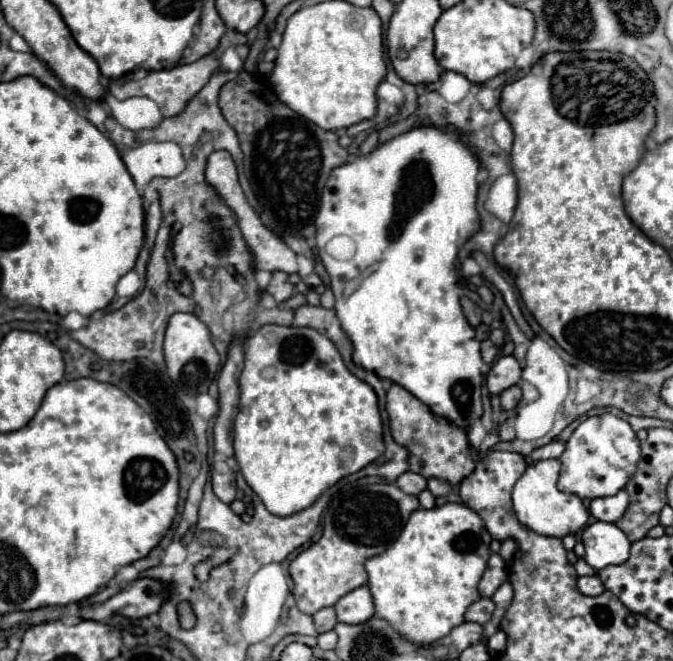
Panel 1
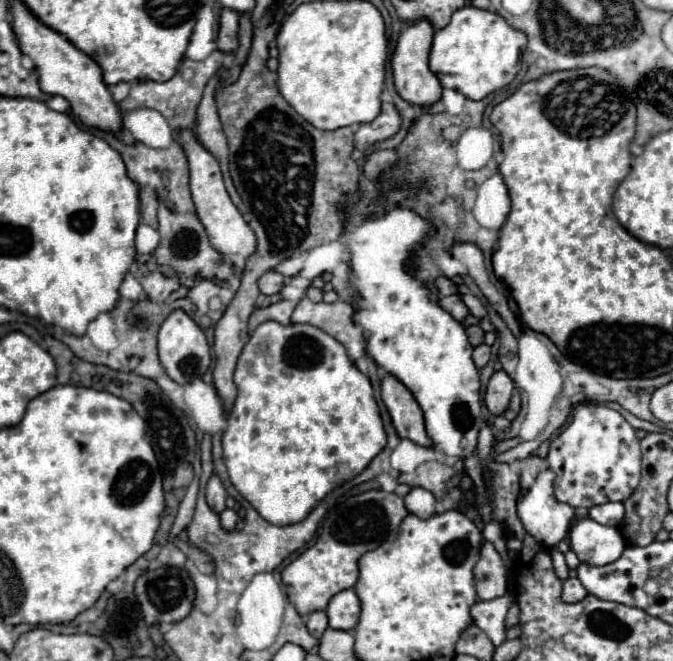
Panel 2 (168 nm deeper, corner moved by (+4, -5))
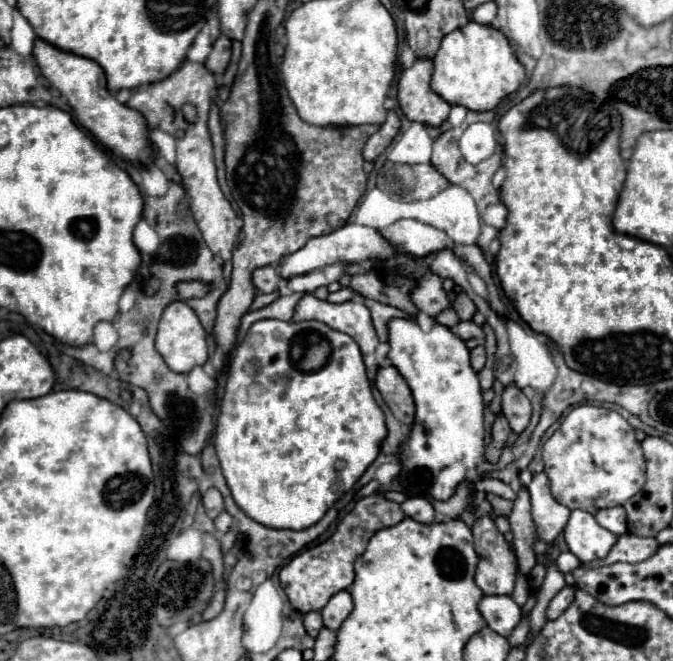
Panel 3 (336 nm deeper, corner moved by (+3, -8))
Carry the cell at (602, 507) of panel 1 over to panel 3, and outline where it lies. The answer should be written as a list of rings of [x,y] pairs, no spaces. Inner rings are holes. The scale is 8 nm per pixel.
[[[610,507],[610,509],[600,509],[596,515],[596,521],[604,527],[604,529],[608,529],[608,531],[612,531],[614,535],[624,535],[626,531],[628,531],[628,523],[626,523],[626,511],[624,511],[624,507]]]

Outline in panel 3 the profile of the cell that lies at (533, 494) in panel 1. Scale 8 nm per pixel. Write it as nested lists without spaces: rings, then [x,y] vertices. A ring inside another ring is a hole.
[[[536,473],[532,483],[526,489],[530,493],[532,519],[538,527],[538,539],[550,543],[566,527],[566,521],[570,517],[570,509],[560,505],[550,495],[550,481],[548,481],[546,473]]]

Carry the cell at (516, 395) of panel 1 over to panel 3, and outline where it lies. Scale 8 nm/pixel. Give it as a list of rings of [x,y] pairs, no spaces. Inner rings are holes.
[[[514,385],[504,387],[502,393],[502,415],[508,419],[512,431],[516,435],[520,435],[528,423],[530,423],[530,415],[532,415],[532,405],[528,401],[528,397]]]

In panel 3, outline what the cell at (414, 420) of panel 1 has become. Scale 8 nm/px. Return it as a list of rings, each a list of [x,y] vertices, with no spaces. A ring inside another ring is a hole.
[[[392,365],[380,367],[376,373],[376,387],[392,409],[394,417],[410,427],[414,423],[414,399],[408,383],[398,373],[398,369],[394,369]]]

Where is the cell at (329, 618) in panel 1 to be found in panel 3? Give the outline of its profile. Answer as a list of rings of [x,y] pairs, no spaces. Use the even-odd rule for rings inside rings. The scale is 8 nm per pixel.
[[[310,611],[304,615],[304,627],[310,637],[316,637],[322,629],[322,615],[318,611]]]

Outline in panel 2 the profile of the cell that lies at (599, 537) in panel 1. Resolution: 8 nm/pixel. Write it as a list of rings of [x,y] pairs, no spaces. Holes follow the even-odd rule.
[[[583,518],[573,524],[569,544],[577,558],[589,566],[607,566],[625,550],[625,540],[617,528],[597,524],[591,518]]]

